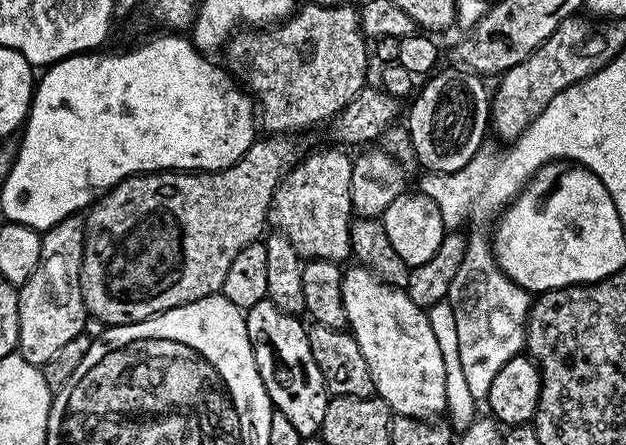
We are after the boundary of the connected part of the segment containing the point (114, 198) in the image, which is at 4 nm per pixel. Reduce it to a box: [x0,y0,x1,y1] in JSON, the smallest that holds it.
[82,133,302,327]

